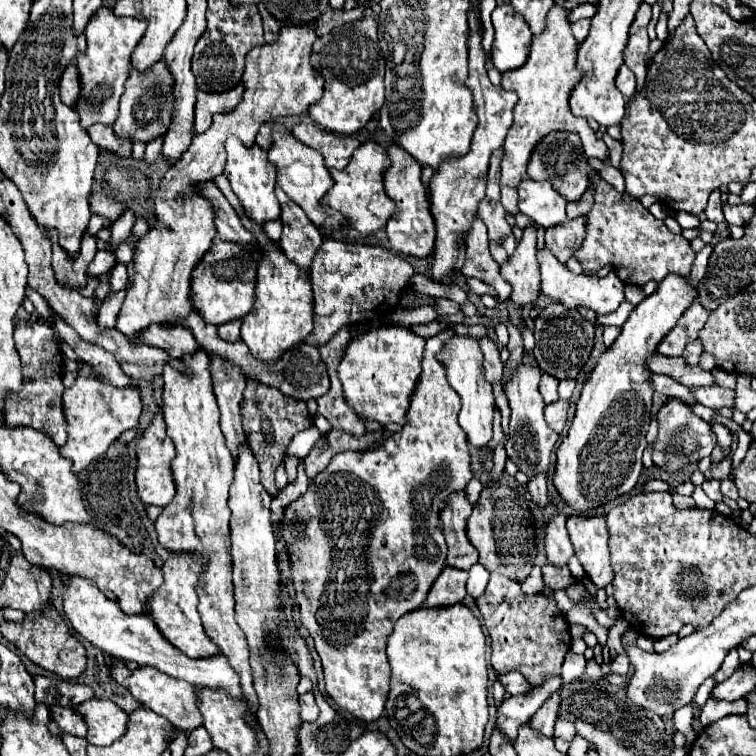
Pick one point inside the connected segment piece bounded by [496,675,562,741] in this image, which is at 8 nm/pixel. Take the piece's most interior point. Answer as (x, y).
(514, 712)

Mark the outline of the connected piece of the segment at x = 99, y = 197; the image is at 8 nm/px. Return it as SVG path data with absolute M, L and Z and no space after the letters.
M90 193L90 211L104 217L104 219L116 221L122 217L124 207L114 197L108 197L104 193Z

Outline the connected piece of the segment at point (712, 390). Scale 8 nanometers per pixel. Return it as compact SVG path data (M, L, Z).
M692 387L692 393L696 397L698 403L712 407L712 409L720 409L720 407L732 407L734 409L734 399L736 393L732 389L726 387Z

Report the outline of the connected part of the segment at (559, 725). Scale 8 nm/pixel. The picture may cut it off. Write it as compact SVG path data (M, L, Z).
M558 717L556 721L556 729L554 729L554 737L560 737L564 741L572 741L576 737L576 729L574 729L574 723L568 723L566 719Z

